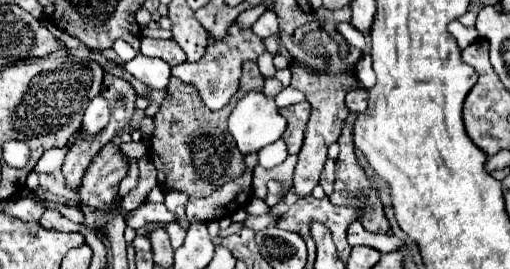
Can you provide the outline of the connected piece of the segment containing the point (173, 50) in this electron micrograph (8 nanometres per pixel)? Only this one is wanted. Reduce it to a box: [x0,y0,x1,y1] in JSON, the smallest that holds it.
[141,38,185,66]

